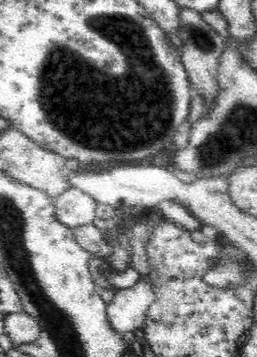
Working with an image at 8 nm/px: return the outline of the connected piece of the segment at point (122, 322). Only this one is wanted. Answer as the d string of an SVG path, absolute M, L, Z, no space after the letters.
M149 277L139 279L130 288L120 289L107 305L110 325L121 335L142 328L148 308L154 300L155 295Z

